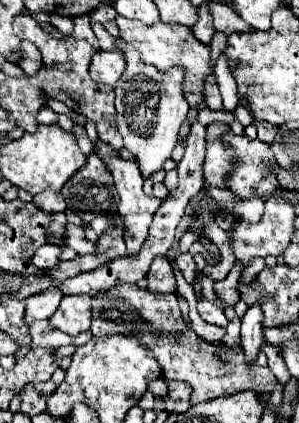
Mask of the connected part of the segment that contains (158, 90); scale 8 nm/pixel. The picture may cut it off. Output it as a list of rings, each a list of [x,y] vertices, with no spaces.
[[[121,40],[123,54],[127,58],[127,68],[115,86],[115,120],[117,130],[123,138],[123,148],[129,150],[139,164],[141,176],[151,178],[155,172],[163,170],[165,160],[171,158],[173,148],[179,140],[179,128],[187,118],[189,104],[183,98],[181,68],[173,68],[167,74],[157,72],[153,66],[147,66],[139,60],[137,50]]]

